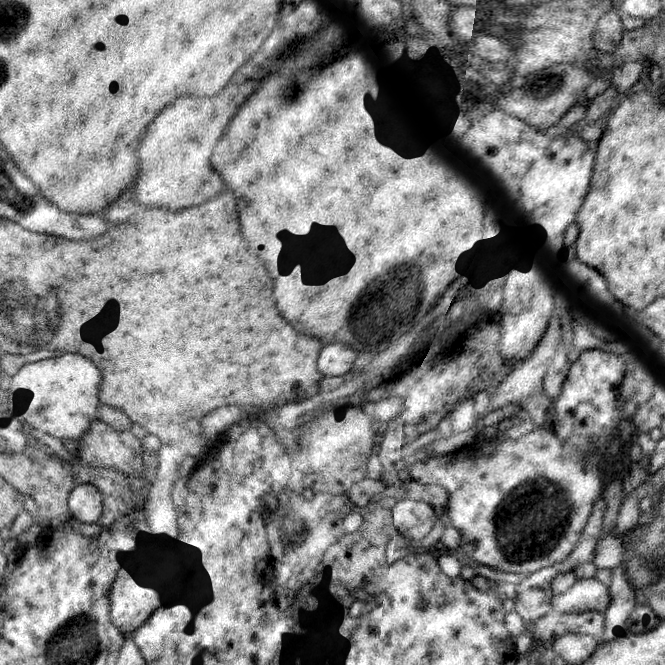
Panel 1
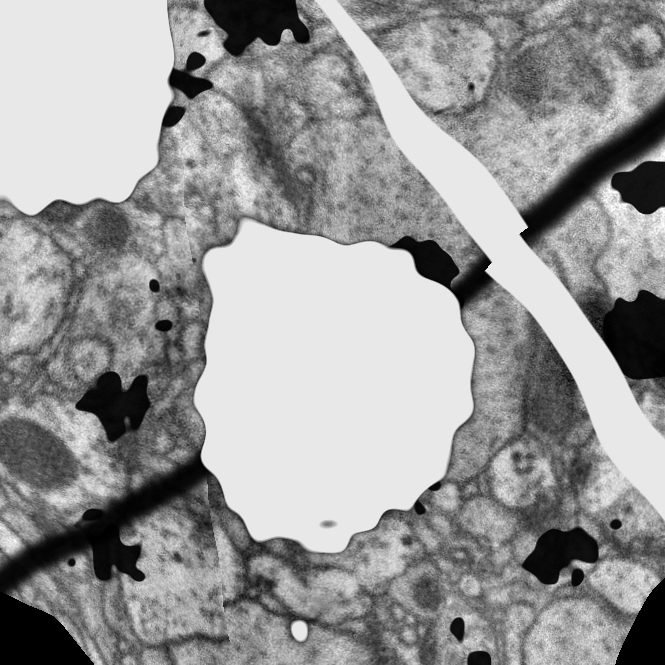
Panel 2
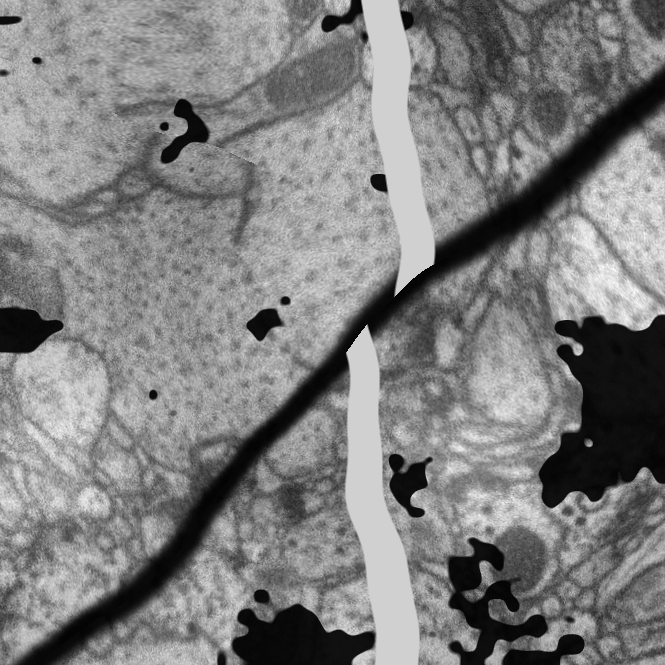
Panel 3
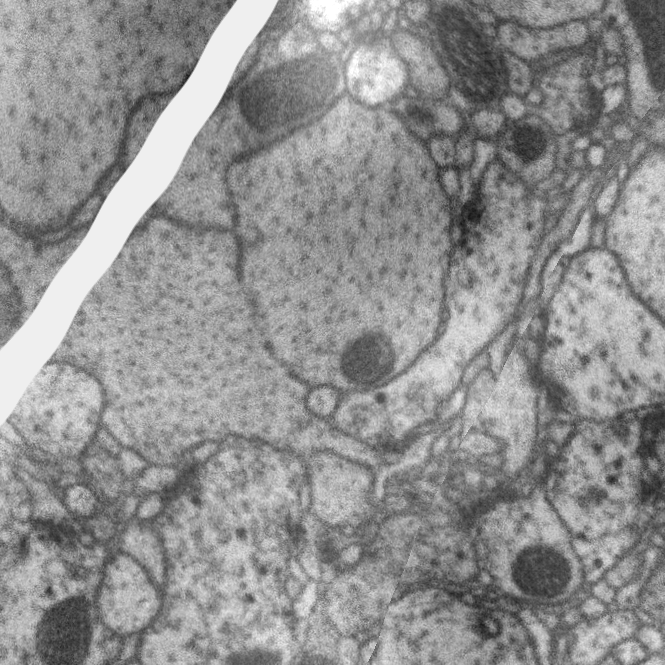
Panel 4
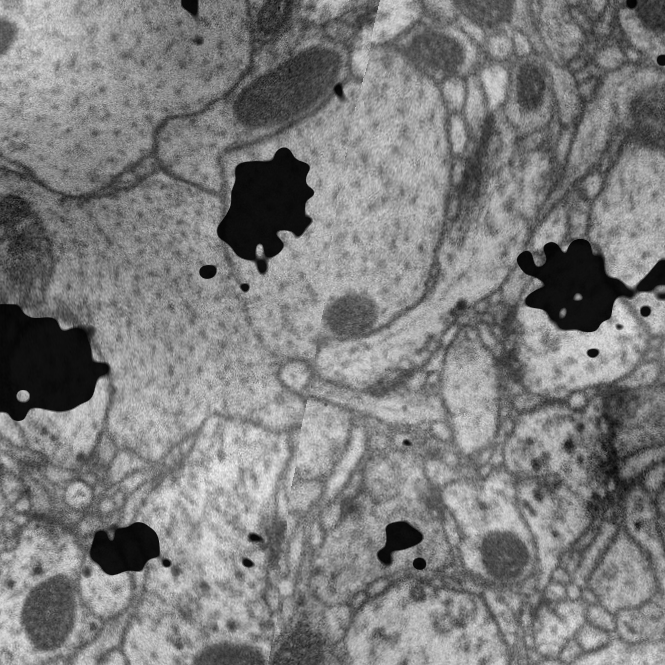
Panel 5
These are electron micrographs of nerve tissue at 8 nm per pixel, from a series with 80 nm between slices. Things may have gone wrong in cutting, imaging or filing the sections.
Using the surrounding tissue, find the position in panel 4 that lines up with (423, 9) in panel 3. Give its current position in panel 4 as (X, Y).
(394, 30)

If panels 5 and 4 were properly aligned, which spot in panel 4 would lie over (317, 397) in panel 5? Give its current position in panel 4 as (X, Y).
(337, 457)

